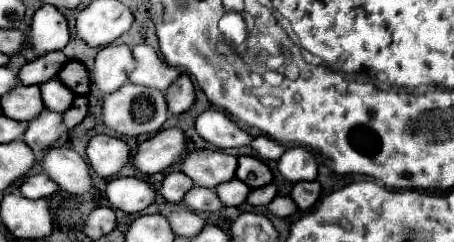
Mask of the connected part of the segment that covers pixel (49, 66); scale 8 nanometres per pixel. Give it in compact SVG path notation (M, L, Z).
M48 52L34 62L28 62L20 70L20 82L22 84L44 84L58 76L62 66L68 62L68 58L62 52Z

